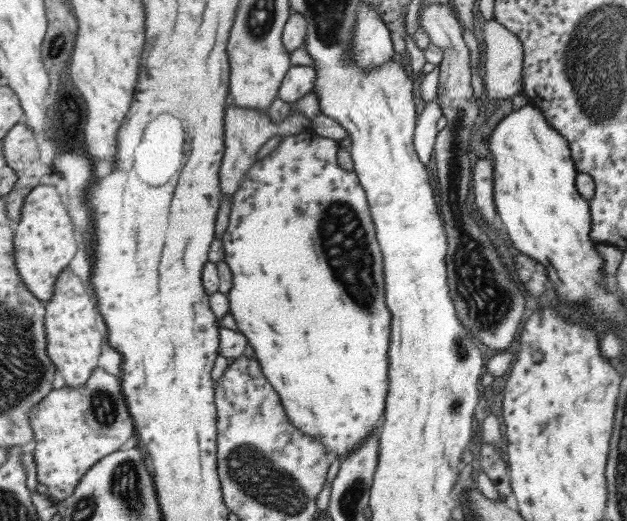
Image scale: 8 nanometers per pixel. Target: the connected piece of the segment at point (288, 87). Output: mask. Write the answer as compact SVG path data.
M292 66L279 90L279 98L292 105L304 94L314 92L317 71L312 66Z

